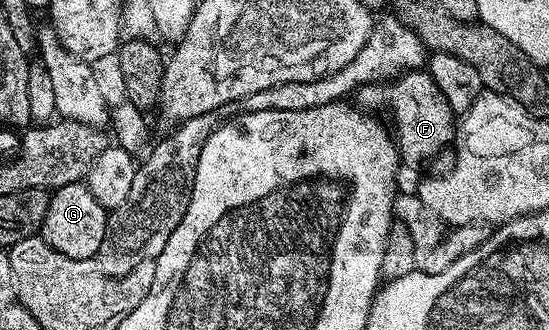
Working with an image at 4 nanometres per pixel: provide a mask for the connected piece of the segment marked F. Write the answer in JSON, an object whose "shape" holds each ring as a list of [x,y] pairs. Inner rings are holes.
{"shape":[[[422,69],[410,70],[388,81],[386,84],[370,82],[357,90],[358,109],[364,112],[379,112],[382,106],[391,109],[391,122],[395,146],[399,149],[400,159],[411,166],[419,166],[452,145],[457,115],[449,108],[449,100],[441,96],[431,75]]]}

